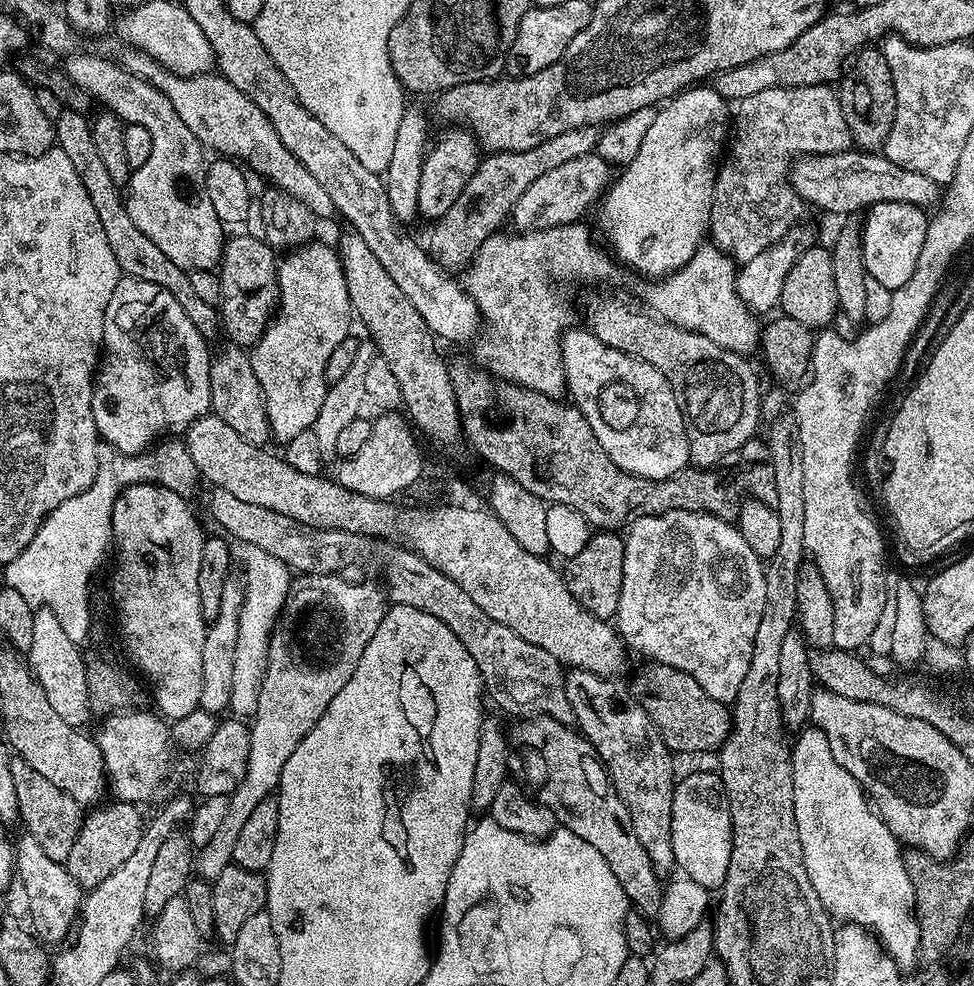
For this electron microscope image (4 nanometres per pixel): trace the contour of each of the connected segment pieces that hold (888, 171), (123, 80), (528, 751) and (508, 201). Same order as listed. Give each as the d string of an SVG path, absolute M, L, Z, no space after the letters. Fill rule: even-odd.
M854 148L828 155L799 157L789 169L789 180L801 200L834 214L864 210L882 202L906 202L927 209L935 207L942 196L941 187L925 175L898 166L883 153Z
M76 50L62 61L62 71L74 86L86 90L97 105L113 112L125 124L141 124L150 134L150 158L134 169L126 185L126 207L130 218L134 218L134 226L185 272L215 269L224 252L226 226L214 214L214 205L206 194L206 149L178 118L169 98L115 59Z
M533 716L513 724L516 725L510 728L510 744L515 759L516 756L520 759L523 783L542 806L556 815L559 827L578 834L582 842L590 842L590 846L606 858L606 866L610 866L614 878L618 878L618 886L622 886L628 896L629 905L647 918L655 917L664 898L662 878L650 866L642 841L634 835L630 810L626 810L622 798L614 790L596 747L575 727L549 716Z
M589 126L566 130L566 134L558 134L558 138L550 138L542 142L542 146L534 146L530 150L485 155L457 201L431 225L430 238L426 240L429 255L448 272L458 272L458 269L461 271L467 267L480 248L480 243L493 235L503 220L511 217L515 204L535 179L572 158L593 151L597 139L597 129Z

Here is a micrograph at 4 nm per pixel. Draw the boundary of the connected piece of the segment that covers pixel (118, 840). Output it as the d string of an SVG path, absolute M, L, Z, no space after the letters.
M108 803L93 807L85 815L74 838L74 846L70 846L66 867L74 882L78 882L84 890L90 890L98 886L98 882L110 878L110 874L114 874L114 870L118 870L118 866L122 866L122 862L126 862L126 858L134 854L134 849L144 833L146 820L145 817L140 817L136 804Z

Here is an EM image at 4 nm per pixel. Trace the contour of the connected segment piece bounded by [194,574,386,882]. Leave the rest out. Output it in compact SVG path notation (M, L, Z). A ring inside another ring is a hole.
M301 575L299 586L293 587L288 593L288 600L280 612L280 619L276 621L276 629L270 638L270 650L266 662L266 678L262 678L262 690L258 694L256 714L251 721L248 733L250 734L250 758L246 762L246 774L242 774L242 782L228 797L226 815L218 825L218 830L202 846L194 856L194 872L199 879L209 882L216 880L222 870L232 863L234 846L238 842L238 833L246 818L258 807L262 798L273 795L279 789L282 778L282 766L286 766L286 758L294 754L298 742L314 730L318 718L326 714L326 706L334 702L334 694L350 682L350 674L354 674L354 666L358 666L358 658L362 658L362 650L366 650L366 642L374 638L374 630L382 622L386 611L386 596L379 587L372 584L355 584L352 580L344 580L343 575L306 576Z

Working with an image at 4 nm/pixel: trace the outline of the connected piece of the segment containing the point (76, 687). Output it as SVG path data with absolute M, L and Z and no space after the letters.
M37 607L34 611L34 642L30 642L26 659L32 673L38 678L42 690L46 692L46 699L50 706L54 706L58 718L62 722L70 722L77 726L84 726L90 717L88 707L88 687L86 674L88 667L82 653L81 645L70 642L66 630L62 630L62 622L48 608Z

